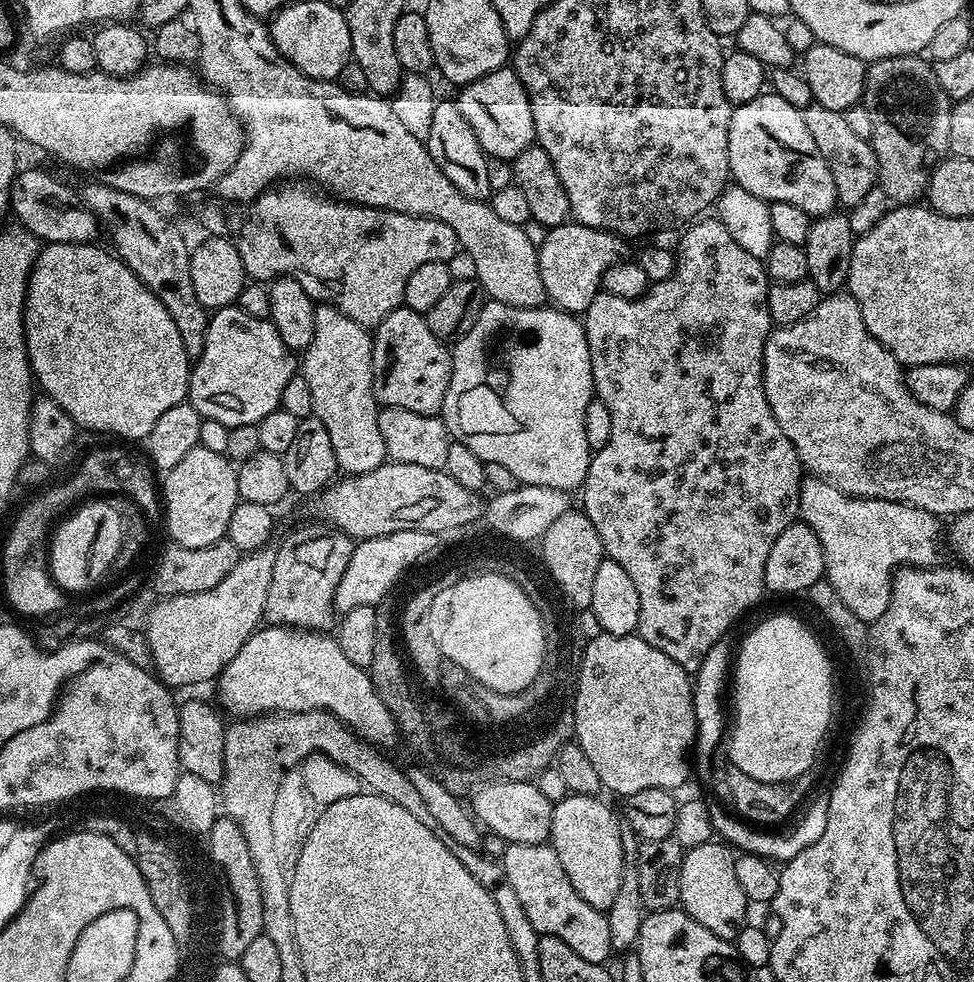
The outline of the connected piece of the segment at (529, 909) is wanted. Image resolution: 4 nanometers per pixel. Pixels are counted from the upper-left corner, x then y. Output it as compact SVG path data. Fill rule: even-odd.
M509 843L502 859L502 867L504 879L510 882L514 894L518 894L518 898L522 901L522 910L526 910L526 918L530 918L530 926L534 926L534 930L541 936L553 936L566 942L566 946L570 946L570 950L574 950L578 958L586 958L586 962L604 964L607 956L613 955L614 949L610 942L610 922L607 915L601 909L590 906L590 902L586 902L586 898L582 898L582 894L574 890L570 878L566 878L566 870L562 870L562 861L558 859L558 854L552 849L551 843Z

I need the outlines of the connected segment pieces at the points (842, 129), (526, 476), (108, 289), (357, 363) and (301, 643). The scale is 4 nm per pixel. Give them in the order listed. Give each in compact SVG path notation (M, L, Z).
M813 102L803 109L803 114L822 158L826 158L826 166L830 166L830 174L834 174L834 186L838 186L838 201L843 207L845 204L845 209L851 210L878 184L876 155L872 145L854 134L854 129L846 122L843 112L826 110L826 106Z
M495 302L485 303L484 309L478 314L478 322L470 326L470 334L457 340L451 349L452 373L446 390L446 398L442 409L442 419L448 427L448 435L455 443L470 446L474 454L485 464L498 462L506 466L510 474L521 485L529 484L538 488L551 488L554 492L571 493L572 488L579 489L583 485L588 473L590 449L586 442L586 406L594 398L592 387L592 363L590 362L590 346L586 342L583 323L573 313L563 311L555 306L541 306L538 308L515 308L509 304Z
M92 242L81 244L45 243L36 255L36 263L28 274L28 297L24 300L24 343L28 345L28 363L37 385L44 387L43 391L70 418L76 421L81 429L93 428L96 432L113 432L116 436L125 436L128 440L143 441L150 434L154 422L170 406L185 403L188 398L188 377L190 375L190 357L182 342L182 334L178 334L178 326L174 326L174 318L170 318L168 308L156 297L152 289L147 288L129 268L124 265L119 256L104 248L95 248Z
M324 302L314 314L314 338L302 353L302 374L306 382L310 382L310 394L314 394L312 411L315 419L320 420L330 433L330 446L334 446L337 469L350 476L366 474L386 460L376 417L378 405L372 391L372 337L373 333L365 325L354 322L346 314Z
M264 626L253 632L252 637L234 654L234 658L224 667L218 677L220 684L220 700L235 715L240 718L249 714L311 712L319 710L330 712L348 725L361 740L371 742L381 749L388 748L398 737L396 720L390 710L383 704L372 685L369 673L363 668L354 666L346 654L338 646L331 635L318 632L306 632L298 628L281 628L279 626Z

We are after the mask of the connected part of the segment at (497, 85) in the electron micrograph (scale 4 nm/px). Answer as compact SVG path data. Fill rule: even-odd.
M505 66L490 74L470 80L459 89L458 103L462 118L474 130L485 156L513 161L522 150L533 147L536 131L530 114L530 102L515 68Z

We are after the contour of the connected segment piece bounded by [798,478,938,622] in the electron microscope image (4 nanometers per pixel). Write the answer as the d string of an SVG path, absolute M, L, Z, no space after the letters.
M808 478L801 483L800 486L800 511L799 519L805 524L809 524L814 530L814 534L818 538L818 542L822 546L822 554L824 555L824 575L828 584L837 591L838 598L850 606L850 610L854 610L854 614L858 619L871 622L877 620L888 609L888 603L892 597L892 578L897 568L901 566L915 566L918 568L927 568L935 565L936 560L936 522L937 517L931 512L927 512L925 508L916 508L912 504L898 504L895 500L870 500L858 496L849 496L841 488L836 488L826 480L819 478Z

